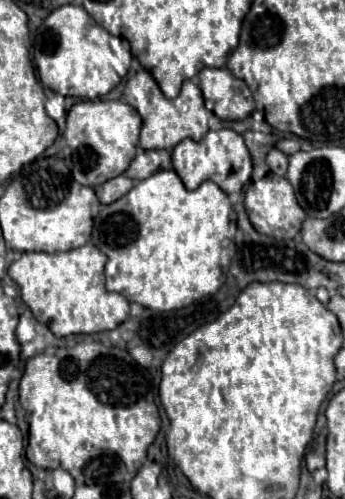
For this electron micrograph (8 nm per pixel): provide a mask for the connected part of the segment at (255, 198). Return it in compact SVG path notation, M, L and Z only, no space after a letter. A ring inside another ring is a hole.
M271 172L265 178L261 178L259 182L249 184L249 188L245 192L245 210L247 210L247 216L253 224L253 228L259 234L273 236L279 240L295 238L305 220L305 212L295 200L293 186L287 182L287 178L279 178L277 174L271 174Z

